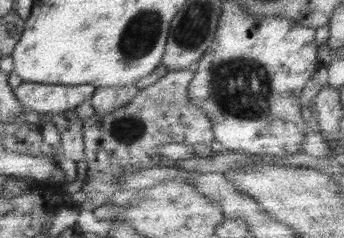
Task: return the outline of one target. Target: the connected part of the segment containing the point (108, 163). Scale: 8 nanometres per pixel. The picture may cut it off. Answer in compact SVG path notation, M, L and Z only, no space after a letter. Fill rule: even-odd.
M195 68L168 71L157 82L147 86L125 104L108 113L96 113L84 120L83 140L87 173L85 194L92 192L110 196L119 189L116 178L139 170L161 166L162 156L157 146L177 142L188 147L210 145L215 142L209 119L204 112L188 99L188 84L194 77Z

